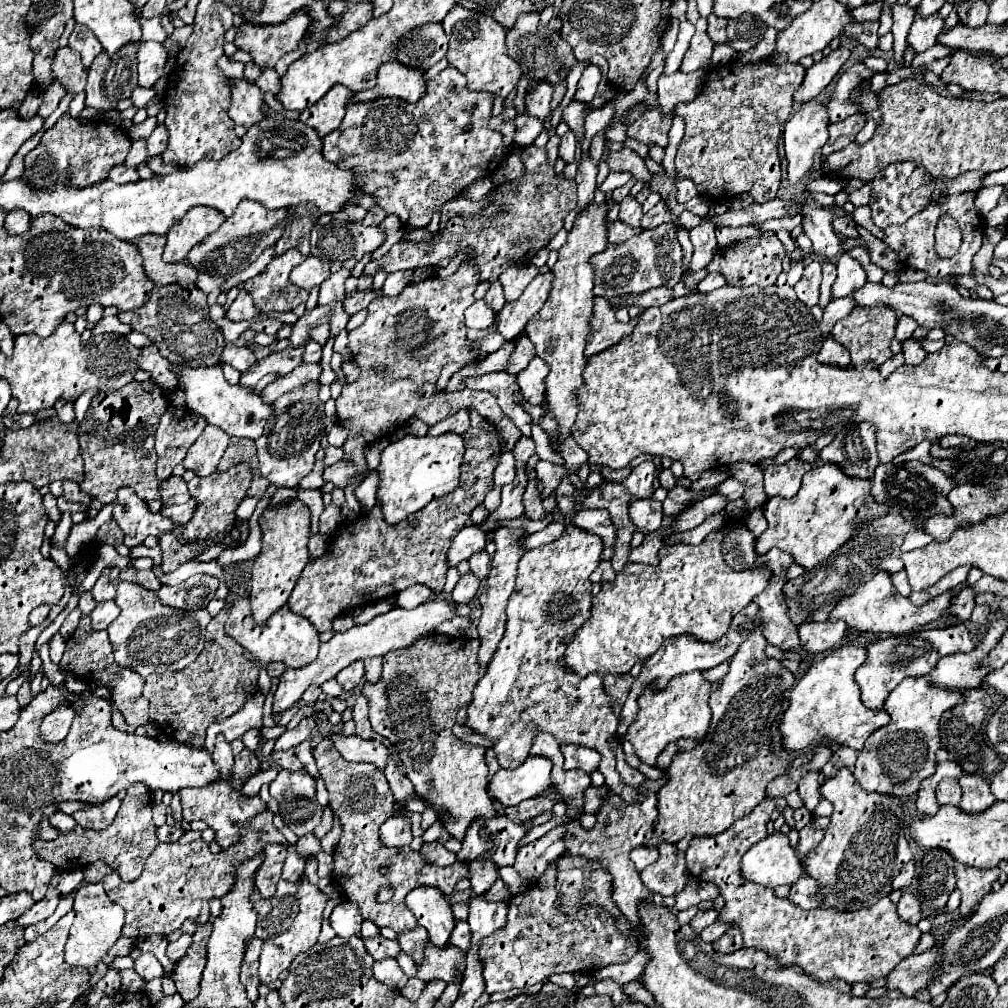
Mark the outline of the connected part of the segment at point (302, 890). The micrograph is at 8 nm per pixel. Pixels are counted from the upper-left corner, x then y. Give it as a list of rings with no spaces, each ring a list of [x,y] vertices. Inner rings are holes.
[[[303,879],[301,887],[299,887],[299,891],[297,891],[297,899],[299,899],[299,913],[297,913],[293,925],[291,925],[283,935],[279,935],[279,937],[275,937],[275,939],[267,939],[267,941],[263,943],[261,961],[259,961],[259,981],[261,981],[261,985],[271,985],[271,983],[275,983],[277,977],[279,977],[279,973],[285,971],[285,969],[291,965],[291,961],[297,957],[297,953],[301,953],[301,951],[313,947],[315,941],[317,941],[317,935],[319,935],[319,931],[321,931],[321,921],[323,921],[321,915],[323,915],[325,903],[327,903],[327,895],[323,895],[323,893],[317,889],[317,885],[313,885],[313,883],[309,883],[307,879]]]

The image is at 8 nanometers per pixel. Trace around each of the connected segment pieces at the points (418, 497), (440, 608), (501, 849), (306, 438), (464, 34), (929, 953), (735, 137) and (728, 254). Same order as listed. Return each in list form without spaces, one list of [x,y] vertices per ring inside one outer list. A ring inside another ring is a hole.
[[[443,433],[439,437],[403,435],[401,439],[389,443],[377,467],[381,477],[377,499],[381,501],[381,509],[387,523],[399,523],[407,515],[423,509],[429,501],[451,493],[459,485],[459,467],[463,451],[463,437],[457,433]]]
[[[435,599],[435,601],[425,601],[409,611],[401,607],[393,607],[389,613],[377,615],[365,625],[355,625],[343,633],[335,633],[333,639],[329,639],[327,643],[321,643],[319,655],[313,663],[299,669],[285,669],[273,693],[273,715],[281,715],[285,709],[293,707],[309,685],[323,685],[325,681],[333,679],[341,669],[345,669],[349,663],[365,657],[375,657],[375,655],[385,655],[389,651],[405,649],[411,643],[415,643],[419,637],[435,633],[441,623],[451,621],[455,615],[457,615],[457,605],[453,601]]]
[[[495,815],[491,819],[483,819],[483,821],[471,821],[469,827],[479,827],[481,825],[495,835],[497,839],[497,849],[491,853],[491,859],[495,865],[503,867],[503,865],[511,865],[517,849],[519,849],[519,841],[523,839],[525,833],[525,821],[511,821],[507,819],[507,815]]]
[[[319,383],[301,385],[273,403],[273,413],[267,419],[267,429],[257,443],[259,473],[275,487],[297,487],[299,481],[313,471],[315,453],[321,447],[321,433],[325,431],[323,401],[317,395]]]
[[[455,7],[445,19],[443,29],[449,37],[449,51],[447,59],[451,67],[459,69],[467,77],[467,87],[473,91],[491,91],[499,97],[507,97],[519,83],[523,71],[515,59],[507,55],[505,45],[505,29],[499,25],[493,17],[487,17],[483,13]]]
[[[933,945],[921,955],[909,955],[905,957],[895,971],[887,977],[887,989],[897,989],[905,993],[907,997],[913,997],[913,993],[927,989],[927,985],[935,977],[935,967],[937,967],[937,957],[939,957],[939,947]]]
[[[737,59],[725,63],[723,67],[713,67],[707,73],[707,81],[703,91],[689,103],[679,103],[675,107],[675,115],[685,121],[685,135],[679,143],[675,157],[677,177],[689,177],[697,185],[697,191],[705,199],[727,201],[737,193],[751,193],[757,203],[765,203],[775,199],[781,181],[781,165],[777,157],[777,139],[783,133],[783,125],[787,123],[793,109],[793,93],[801,85],[805,75],[803,65],[787,63],[787,65],[771,65],[769,61],[761,61],[755,65],[741,65]]]
[[[773,231],[763,233],[763,237],[757,239],[745,239],[727,247],[723,253],[719,253],[711,263],[709,271],[719,271],[723,273],[727,283],[732,286],[752,286],[769,287],[775,283],[775,279],[781,273],[781,261],[785,257],[785,247],[777,239]]]

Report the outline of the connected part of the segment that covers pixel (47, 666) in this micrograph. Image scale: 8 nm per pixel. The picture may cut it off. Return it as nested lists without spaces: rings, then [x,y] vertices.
[[[49,642],[45,643],[39,651],[42,660],[44,675],[53,685],[62,685],[66,674],[63,673],[59,665],[55,665],[49,655]]]

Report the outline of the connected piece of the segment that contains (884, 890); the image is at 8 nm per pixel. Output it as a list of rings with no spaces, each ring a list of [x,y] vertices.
[[[847,767],[827,777],[819,791],[821,797],[833,803],[833,813],[821,843],[807,855],[805,871],[823,885],[825,907],[839,911],[871,907],[879,897],[891,893],[893,879],[913,857],[905,835],[903,803],[899,797],[887,793],[865,793]]]

